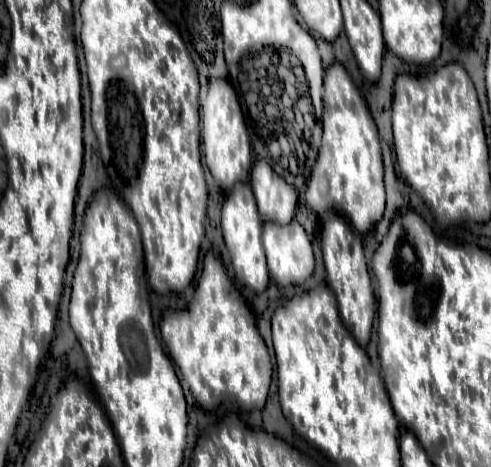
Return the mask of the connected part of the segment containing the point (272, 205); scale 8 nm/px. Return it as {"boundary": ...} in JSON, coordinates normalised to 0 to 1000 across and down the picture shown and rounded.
{"boundary":[[[540,345],[515,349],[507,396],[515,405],[532,469],[589,482],[609,439],[605,409],[585,396]]]}

